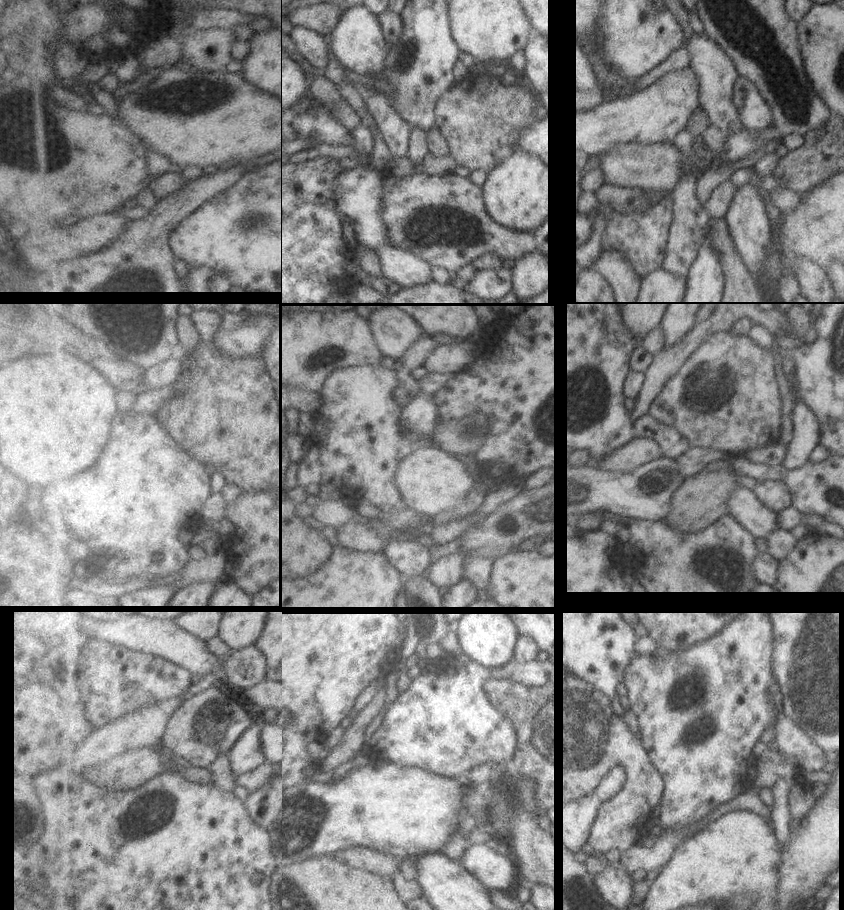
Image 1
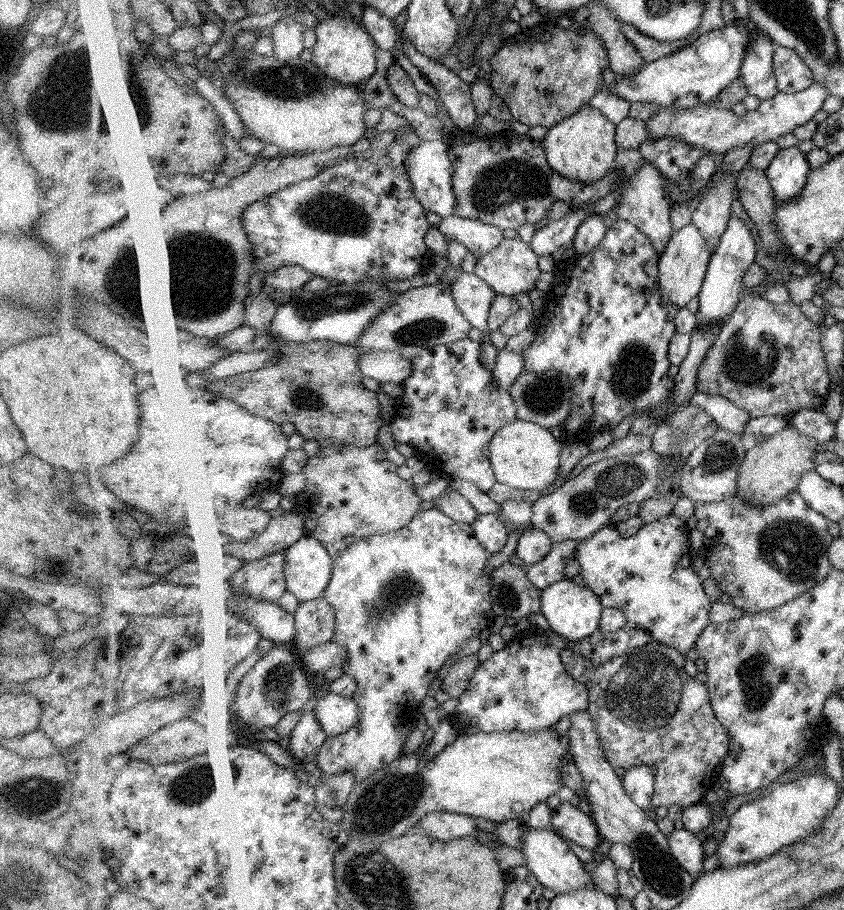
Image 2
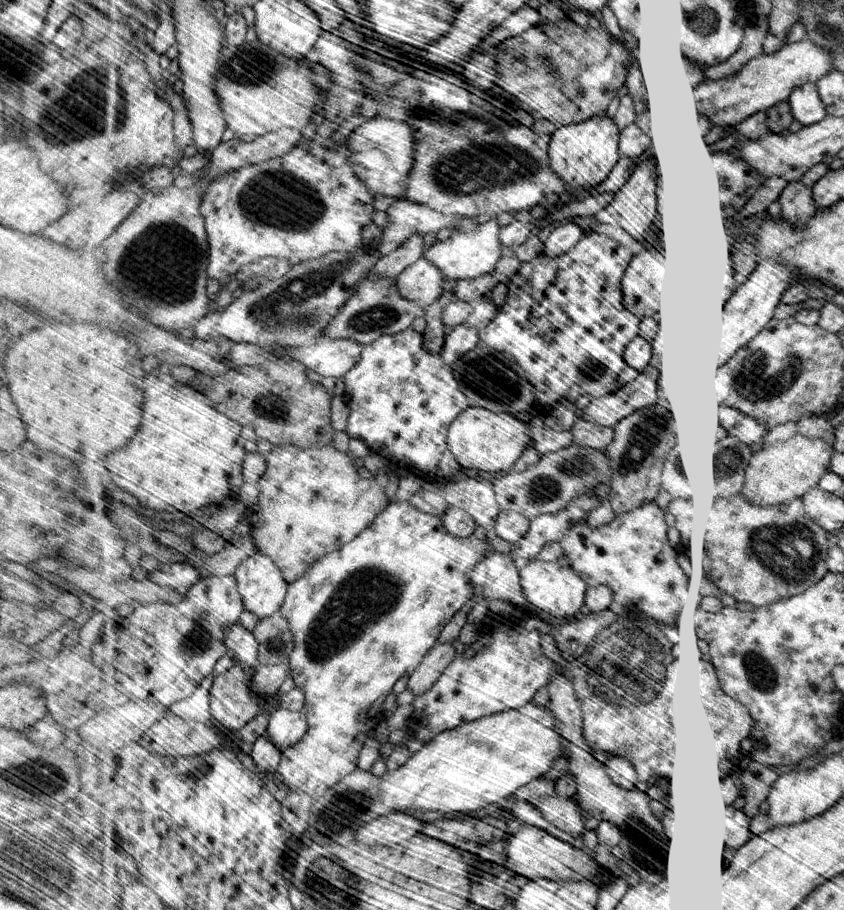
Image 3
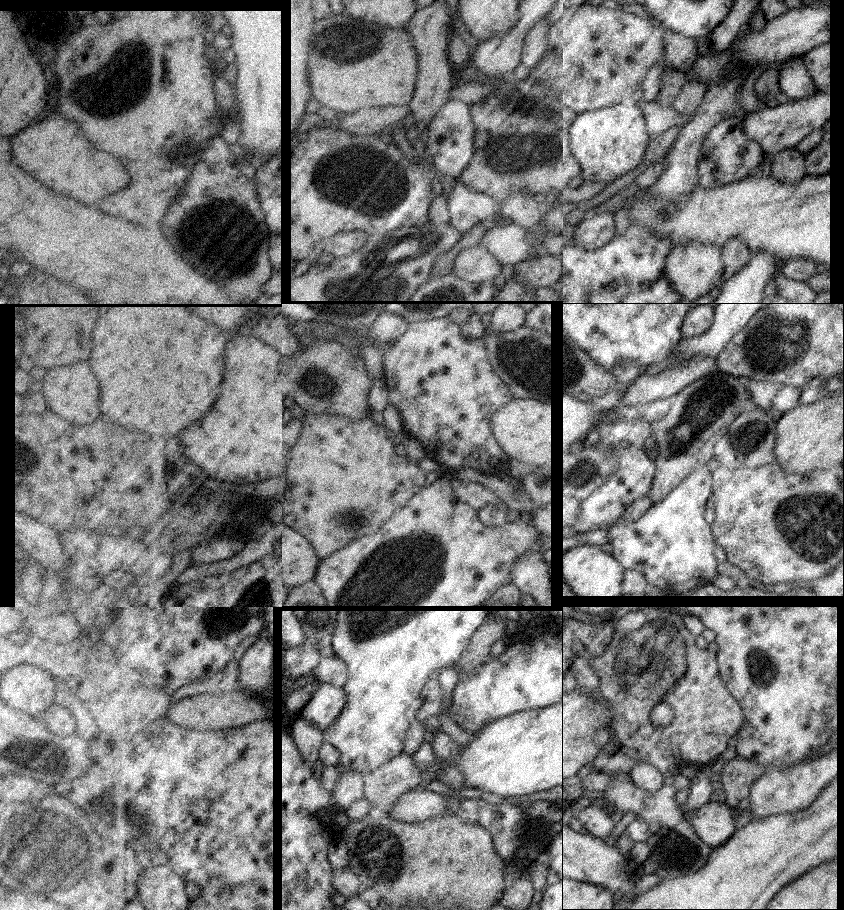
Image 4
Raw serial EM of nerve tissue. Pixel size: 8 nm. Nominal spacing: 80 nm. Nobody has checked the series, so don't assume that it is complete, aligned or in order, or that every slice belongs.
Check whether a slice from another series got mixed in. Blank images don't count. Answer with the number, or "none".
none

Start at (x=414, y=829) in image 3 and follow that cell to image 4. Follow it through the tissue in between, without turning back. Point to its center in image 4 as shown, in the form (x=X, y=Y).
(x=419, y=805)

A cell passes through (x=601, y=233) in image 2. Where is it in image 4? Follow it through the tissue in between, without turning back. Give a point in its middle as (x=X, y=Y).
(x=596, y=231)

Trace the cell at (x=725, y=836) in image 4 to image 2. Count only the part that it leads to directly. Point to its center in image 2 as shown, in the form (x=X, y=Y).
(x=689, y=849)

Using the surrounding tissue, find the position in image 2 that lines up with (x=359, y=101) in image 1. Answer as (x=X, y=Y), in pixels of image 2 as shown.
(x=424, y=80)

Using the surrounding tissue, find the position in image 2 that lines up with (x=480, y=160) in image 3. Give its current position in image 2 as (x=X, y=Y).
(x=493, y=172)

